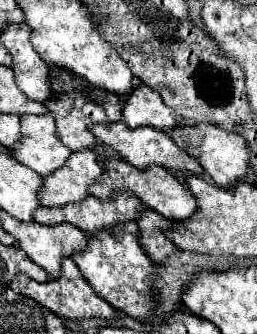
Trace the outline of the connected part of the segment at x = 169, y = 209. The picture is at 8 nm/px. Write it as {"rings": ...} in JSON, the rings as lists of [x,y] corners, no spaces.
{"rings":[[[118,158],[106,160],[104,168],[102,168],[102,176],[90,186],[90,194],[98,196],[98,198],[110,198],[112,194],[124,192],[124,190],[134,192],[144,206],[156,210],[158,214],[162,214],[168,220],[178,220],[178,222],[186,220],[196,208],[196,200],[194,200],[192,192],[186,186],[182,186],[166,168],[148,166],[146,170],[138,170],[138,168],[134,168],[128,162],[118,160]]]}

